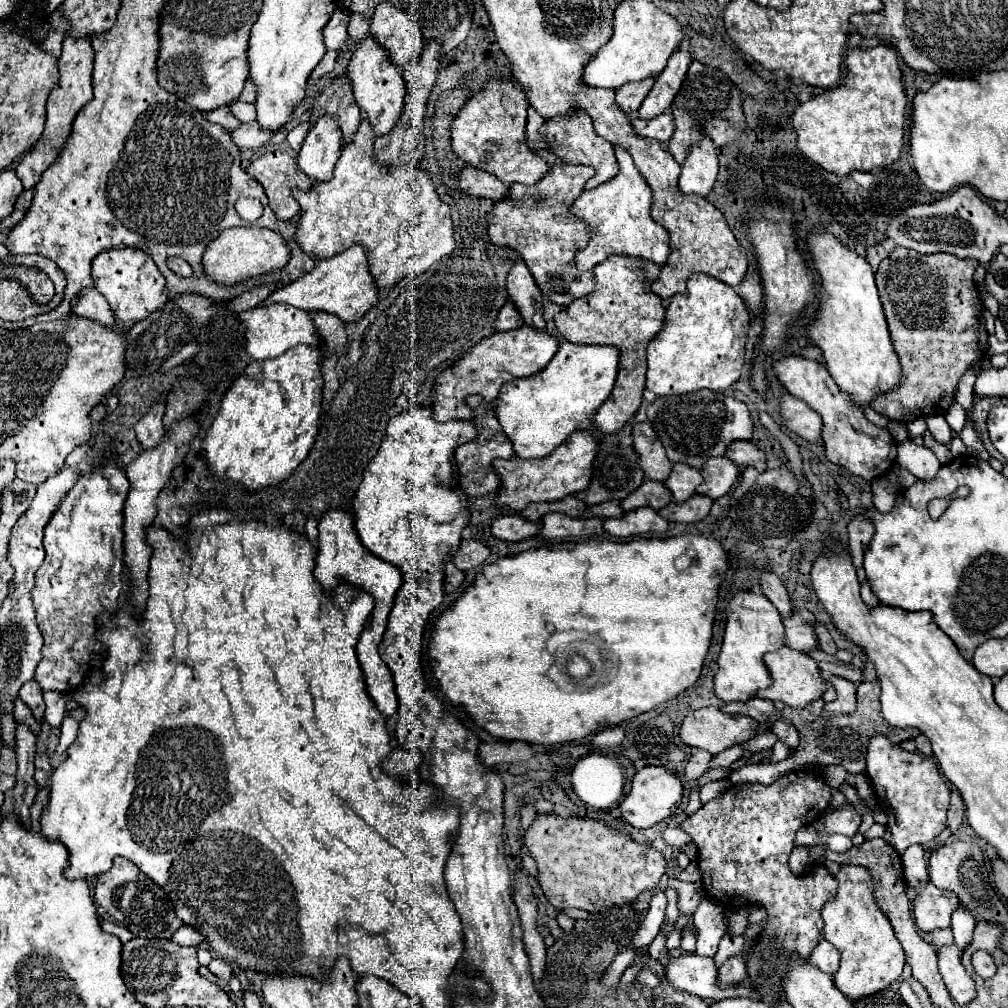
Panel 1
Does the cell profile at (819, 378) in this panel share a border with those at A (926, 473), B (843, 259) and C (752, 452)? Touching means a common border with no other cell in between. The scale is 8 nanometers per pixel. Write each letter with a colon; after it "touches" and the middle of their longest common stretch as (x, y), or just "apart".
A: touches (896, 454)
B: touches (840, 387)
C: apart

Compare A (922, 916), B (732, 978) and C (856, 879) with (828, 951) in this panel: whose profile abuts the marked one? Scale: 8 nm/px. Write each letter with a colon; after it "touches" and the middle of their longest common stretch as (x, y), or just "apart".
A: apart
B: apart
C: touches (837, 951)

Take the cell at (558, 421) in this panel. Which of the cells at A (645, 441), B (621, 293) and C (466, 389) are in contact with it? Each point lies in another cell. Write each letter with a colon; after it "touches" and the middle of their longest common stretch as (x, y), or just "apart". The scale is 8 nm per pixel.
A: apart
B: touches (617, 366)
C: touches (530, 375)

